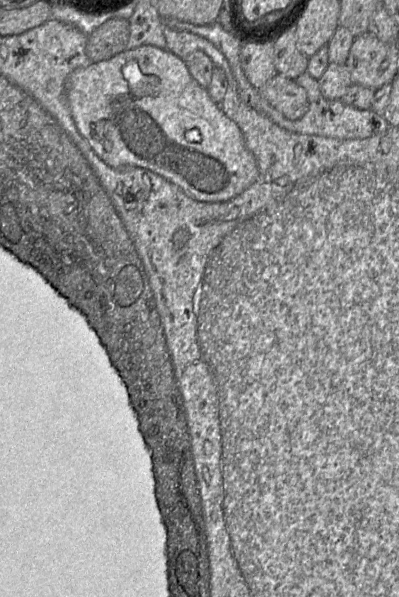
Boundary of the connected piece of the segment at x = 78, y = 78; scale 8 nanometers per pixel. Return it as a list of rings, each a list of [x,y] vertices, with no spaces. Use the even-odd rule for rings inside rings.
[[[140,45],[112,58],[89,62],[67,79],[66,92],[76,127],[109,166],[136,166],[159,174],[197,201],[228,201],[251,186],[259,170],[239,126],[228,118],[190,74],[185,62],[167,48]]]

